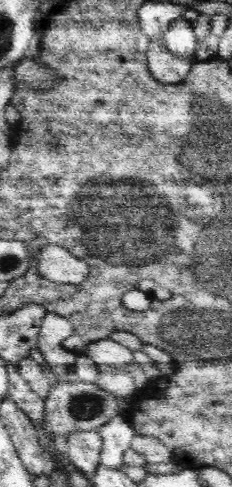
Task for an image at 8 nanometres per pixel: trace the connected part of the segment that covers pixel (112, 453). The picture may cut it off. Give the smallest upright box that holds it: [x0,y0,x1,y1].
[98,416,135,468]

